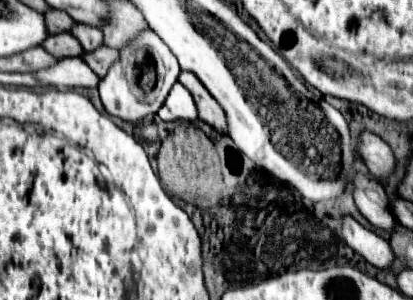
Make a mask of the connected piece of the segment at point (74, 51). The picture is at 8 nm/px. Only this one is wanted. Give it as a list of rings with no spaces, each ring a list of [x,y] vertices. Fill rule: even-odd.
[[[60,33],[60,35],[50,35],[42,47],[58,57],[58,59],[64,59],[64,57],[82,57],[82,45],[78,43],[78,39],[74,39],[74,35],[70,33]]]

